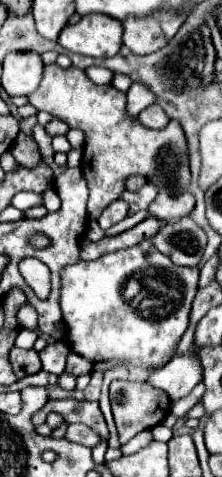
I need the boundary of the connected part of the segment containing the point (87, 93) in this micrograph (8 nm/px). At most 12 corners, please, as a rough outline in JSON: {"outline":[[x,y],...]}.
{"outline":[[47,65],[29,103],[85,133],[89,219],[109,181],[143,175],[149,213],[195,207],[179,121],[149,129],[125,93],[83,69]]}

